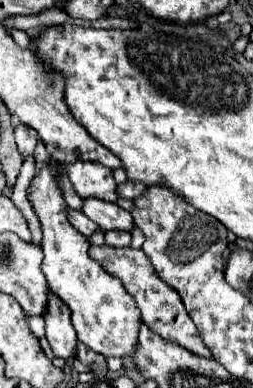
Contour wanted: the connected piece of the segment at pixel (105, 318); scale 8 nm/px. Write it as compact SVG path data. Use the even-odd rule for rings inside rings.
M47 164L35 174L27 188L27 198L41 220L43 228L43 274L49 282L49 288L71 308L71 320L77 332L77 338L89 346L93 352L103 354L105 358L127 358L137 344L139 332L139 310L135 300L123 288L121 280L111 276L99 266L97 260L89 256L89 240L73 228L67 216L67 204L63 200L63 190L59 186L59 164Z

